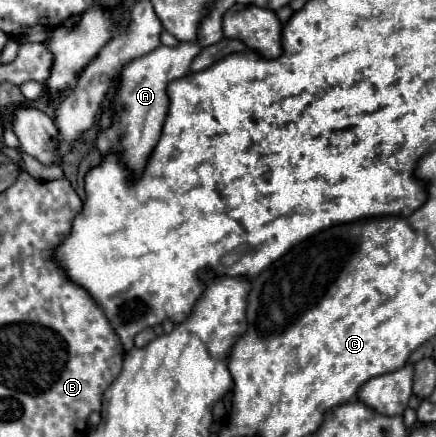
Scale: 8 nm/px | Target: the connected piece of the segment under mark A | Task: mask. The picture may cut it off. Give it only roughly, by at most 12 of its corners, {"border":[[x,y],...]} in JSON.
{"border":[[195,41],[159,45],[121,71],[119,125],[95,137],[139,173],[161,137],[167,85],[189,73]]}

